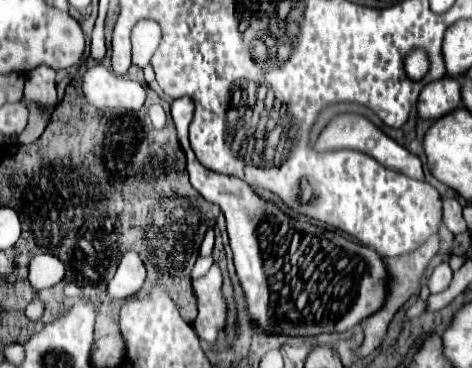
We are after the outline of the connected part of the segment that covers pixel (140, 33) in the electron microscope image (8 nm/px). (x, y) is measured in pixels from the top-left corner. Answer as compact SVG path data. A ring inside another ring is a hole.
M138 21L132 29L132 63L146 67L158 49L162 39L162 29L156 21Z

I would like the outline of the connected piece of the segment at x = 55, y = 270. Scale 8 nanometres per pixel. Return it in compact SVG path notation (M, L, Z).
M36 255L30 261L30 283L36 291L56 285L58 281L62 281L62 277L64 277L64 265L58 257Z

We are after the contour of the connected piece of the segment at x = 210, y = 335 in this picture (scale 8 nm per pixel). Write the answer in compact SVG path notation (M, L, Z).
M214 263L204 277L194 279L192 287L198 299L198 317L192 327L198 337L214 343L218 331L224 327L226 321L226 305L220 291L222 273L218 269L218 263Z

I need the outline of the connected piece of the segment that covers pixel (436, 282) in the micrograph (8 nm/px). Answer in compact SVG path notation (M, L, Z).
M442 261L440 265L434 267L434 273L430 277L430 289L432 289L432 293L440 293L442 289L446 289L448 283L450 283L450 279L452 279L452 269L448 267L446 261Z

